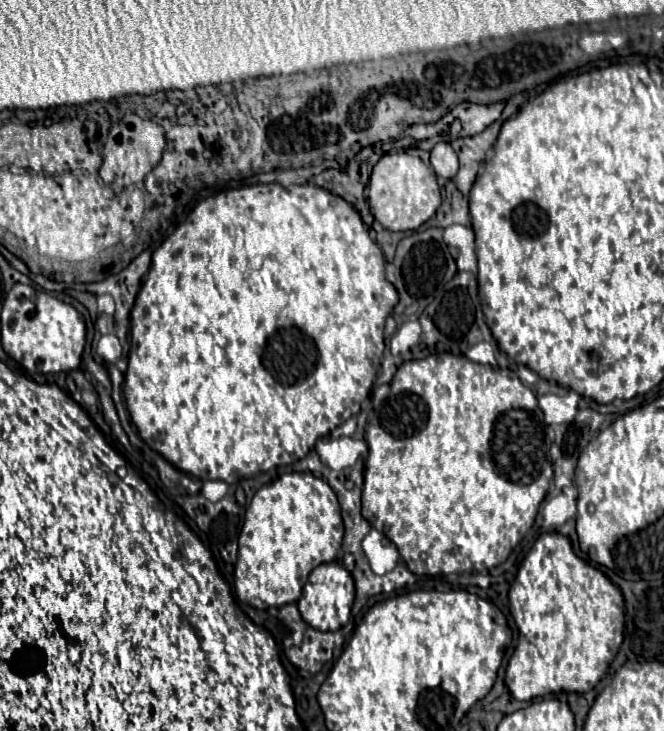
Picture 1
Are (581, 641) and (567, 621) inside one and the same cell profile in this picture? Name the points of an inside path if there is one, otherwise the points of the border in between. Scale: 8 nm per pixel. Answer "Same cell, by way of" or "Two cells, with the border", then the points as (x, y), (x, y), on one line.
Same cell, by way of (574, 631)

